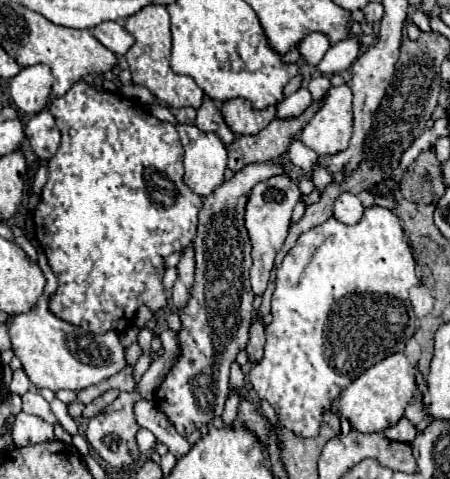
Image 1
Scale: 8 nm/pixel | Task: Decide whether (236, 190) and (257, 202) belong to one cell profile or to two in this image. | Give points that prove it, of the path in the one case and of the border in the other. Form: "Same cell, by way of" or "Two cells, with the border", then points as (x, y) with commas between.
Two cells, with the border (251, 257), (252, 245), (249, 241), (248, 231), (244, 226), (244, 212), (248, 196), (258, 182), (263, 182), (273, 175), (285, 173)

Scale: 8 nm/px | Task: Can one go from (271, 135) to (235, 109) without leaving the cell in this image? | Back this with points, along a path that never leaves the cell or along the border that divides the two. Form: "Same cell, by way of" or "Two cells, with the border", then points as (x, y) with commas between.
Two cells, with the border (237, 135), (253, 136), (258, 134), (260, 130), (266, 128), (275, 119)

